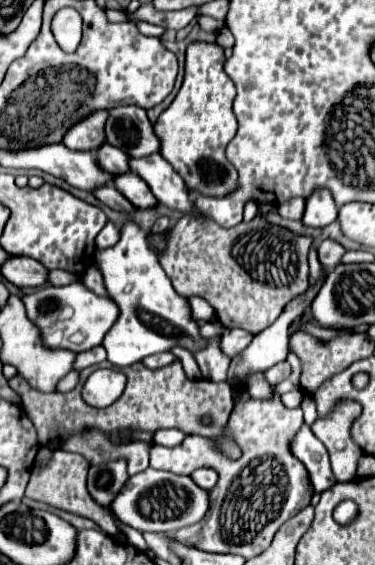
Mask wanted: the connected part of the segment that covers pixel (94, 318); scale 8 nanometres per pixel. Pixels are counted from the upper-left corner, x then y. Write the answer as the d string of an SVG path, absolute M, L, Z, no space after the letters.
M82 275L64 287L38 287L34 293L22 295L28 319L40 329L40 337L50 349L68 349L74 353L98 347L116 321L116 305L108 297L100 297L86 289Z

